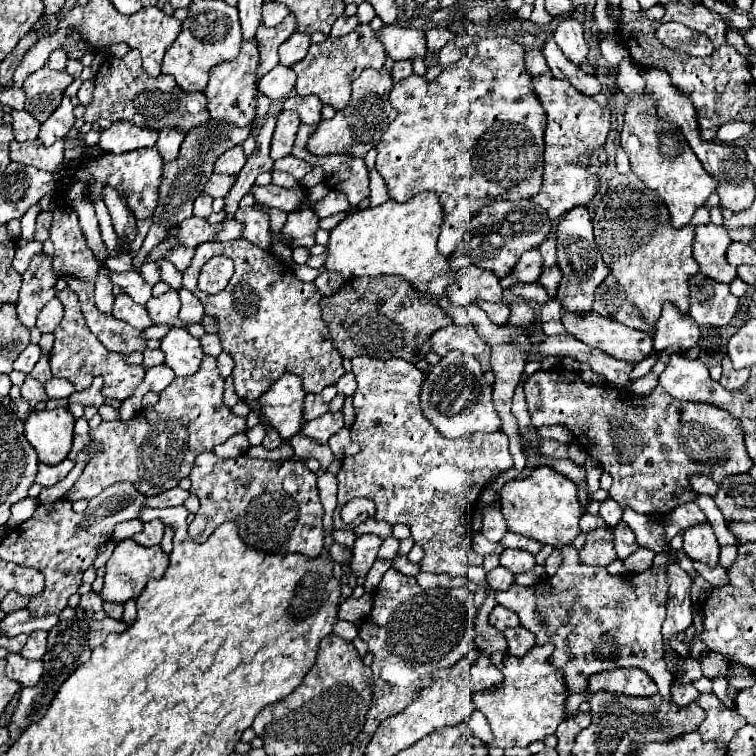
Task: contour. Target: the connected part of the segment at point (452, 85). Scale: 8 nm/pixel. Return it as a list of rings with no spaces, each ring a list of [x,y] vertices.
[[[508,37],[480,39],[468,47],[460,61],[444,67],[434,81],[396,83],[390,93],[392,107],[398,115],[376,145],[376,169],[386,181],[390,197],[396,201],[408,201],[420,191],[436,191],[440,195],[444,223],[438,237],[438,251],[442,255],[450,255],[456,249],[468,223],[484,205],[494,201],[530,199],[542,187],[546,111],[532,89],[524,53],[524,45]]]

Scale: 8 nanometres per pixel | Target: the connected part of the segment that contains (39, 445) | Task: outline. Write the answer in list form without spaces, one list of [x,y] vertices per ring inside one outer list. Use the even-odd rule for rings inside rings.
[[[66,407],[32,411],[26,419],[26,439],[38,453],[40,463],[60,463],[72,449],[74,417]]]

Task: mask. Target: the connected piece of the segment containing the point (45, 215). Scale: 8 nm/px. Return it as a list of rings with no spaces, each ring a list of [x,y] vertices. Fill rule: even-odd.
[[[40,211],[36,219],[35,240],[44,242],[49,238],[52,223],[52,213],[50,211]]]

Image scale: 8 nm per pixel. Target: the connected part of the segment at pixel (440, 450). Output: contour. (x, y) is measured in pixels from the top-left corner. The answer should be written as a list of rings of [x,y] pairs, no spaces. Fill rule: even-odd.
[[[354,357],[352,371],[358,379],[358,389],[354,393],[356,421],[350,429],[352,441],[358,443],[360,451],[352,457],[342,459],[342,469],[338,471],[338,507],[334,511],[334,529],[354,529],[368,519],[368,513],[358,515],[350,525],[340,519],[340,509],[352,497],[368,497],[376,503],[376,519],[390,525],[404,523],[412,529],[412,539],[424,549],[422,571],[446,573],[450,577],[466,575],[468,559],[466,553],[472,547],[470,521],[478,511],[478,499],[486,481],[504,469],[514,467],[508,451],[508,439],[504,433],[494,435],[466,435],[460,439],[446,439],[440,431],[422,415],[420,393],[426,375],[412,363],[404,359],[374,359],[374,357]]]

